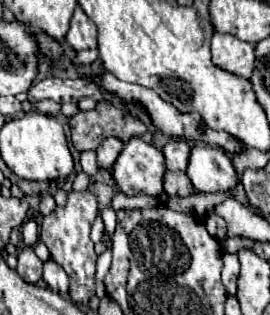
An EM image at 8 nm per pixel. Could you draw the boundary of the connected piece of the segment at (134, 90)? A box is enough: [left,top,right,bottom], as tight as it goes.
[92,73,240,153]

